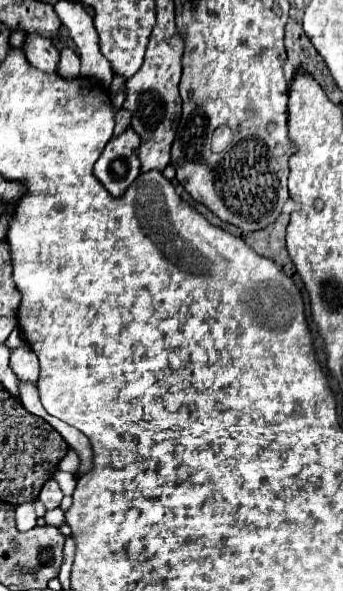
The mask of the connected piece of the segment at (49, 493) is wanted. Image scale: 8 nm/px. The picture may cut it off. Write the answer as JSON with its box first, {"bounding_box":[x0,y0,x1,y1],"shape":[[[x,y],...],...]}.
{"bounding_box":[39,479,63,509],"shape":[[[55,479],[45,483],[45,487],[43,487],[41,493],[39,493],[39,499],[41,499],[41,503],[43,503],[45,509],[55,509],[55,507],[61,505],[63,493],[61,493],[61,489],[59,489],[59,485],[57,485]]]}

